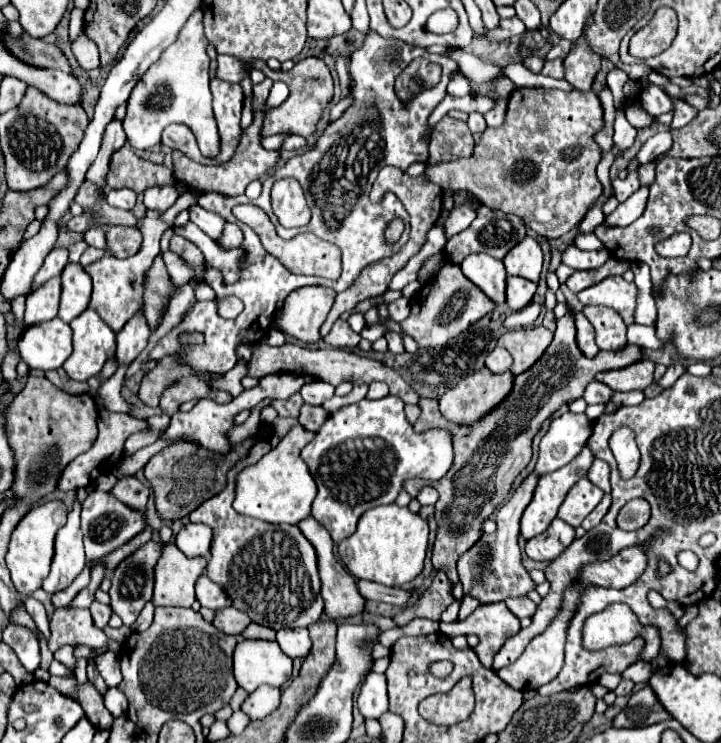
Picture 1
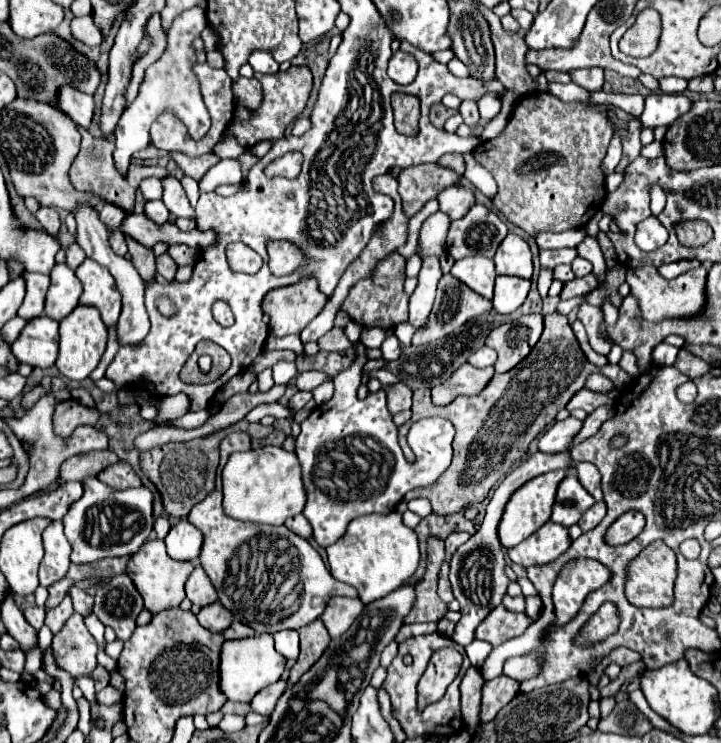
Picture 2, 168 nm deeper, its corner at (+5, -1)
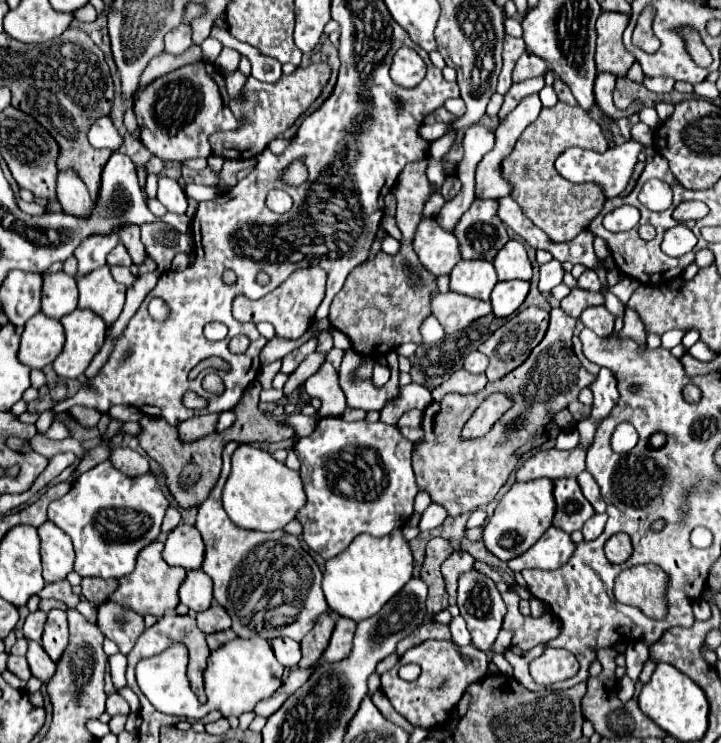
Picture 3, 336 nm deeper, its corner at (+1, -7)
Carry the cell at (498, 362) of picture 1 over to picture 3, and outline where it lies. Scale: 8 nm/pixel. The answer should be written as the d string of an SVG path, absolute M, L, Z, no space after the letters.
M471 352L465 356L463 360L463 368L471 374L479 374L479 372L485 372L487 368L487 356L481 354L481 352Z

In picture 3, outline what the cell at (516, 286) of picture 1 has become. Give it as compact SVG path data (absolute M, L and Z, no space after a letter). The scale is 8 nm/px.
M509 280L509 282L497 282L491 292L491 306L493 314L499 318L511 316L529 294L529 282L525 280Z

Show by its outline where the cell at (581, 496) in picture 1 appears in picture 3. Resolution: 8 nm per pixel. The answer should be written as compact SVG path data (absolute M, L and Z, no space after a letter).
M563 478L553 482L553 496L555 496L555 516L553 516L553 526L573 532L581 530L581 526L595 514L591 504L587 504L585 496L581 494L581 488L575 478Z

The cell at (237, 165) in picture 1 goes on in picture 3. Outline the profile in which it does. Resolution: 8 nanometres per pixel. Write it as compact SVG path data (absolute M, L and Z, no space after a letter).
M235 70L231 74L225 74L225 84L227 84L227 92L229 92L231 98L241 96L241 88L243 88L245 80L247 80L247 76L243 76L239 70Z

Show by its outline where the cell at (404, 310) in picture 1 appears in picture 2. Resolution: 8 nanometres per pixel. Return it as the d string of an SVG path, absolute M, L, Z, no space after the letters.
M401 322L399 326L395 326L395 336L397 336L399 340L403 340L407 346L409 346L413 334L415 334L415 328L411 326L411 322Z

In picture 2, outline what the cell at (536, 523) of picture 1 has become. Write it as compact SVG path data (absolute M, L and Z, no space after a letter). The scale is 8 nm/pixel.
M563 468L563 470L553 470L553 472L547 472L543 476L537 476L533 480L529 480L527 484L523 484L513 496L511 500L507 502L505 506L505 512L503 512L503 518L499 522L499 540L505 548L513 548L517 546L519 542L523 542L525 538L529 538L535 530L539 530L551 516L551 506L555 502L555 494L557 494L557 488L561 484L561 480L569 474L571 468Z

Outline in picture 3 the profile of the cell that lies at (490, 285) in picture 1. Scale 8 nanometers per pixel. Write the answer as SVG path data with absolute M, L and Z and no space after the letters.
M461 260L449 274L449 290L479 298L479 300L489 300L489 294L493 286L497 284L497 274L491 262L483 260Z

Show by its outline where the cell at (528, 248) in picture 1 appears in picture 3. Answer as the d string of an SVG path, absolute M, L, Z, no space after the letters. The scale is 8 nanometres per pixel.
M509 240L493 260L499 280L531 280L531 262L521 242Z

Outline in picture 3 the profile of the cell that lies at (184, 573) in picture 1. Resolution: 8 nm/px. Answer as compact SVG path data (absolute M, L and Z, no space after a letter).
M155 540L147 548L143 548L143 552L139 552L139 556L137 556L135 570L131 574L119 578L117 590L111 592L111 596L107 600L117 602L123 608L127 606L129 610L137 612L139 616L153 614L153 616L161 618L165 612L175 610L175 606L179 604L177 590L185 578L185 570L167 566L167 562L161 558L161 552L163 552L163 542L159 542L159 540Z

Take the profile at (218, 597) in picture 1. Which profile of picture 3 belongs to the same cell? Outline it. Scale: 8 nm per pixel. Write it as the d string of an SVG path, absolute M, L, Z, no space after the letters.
M189 570L179 586L179 600L187 608L201 612L213 602L213 582L203 570Z

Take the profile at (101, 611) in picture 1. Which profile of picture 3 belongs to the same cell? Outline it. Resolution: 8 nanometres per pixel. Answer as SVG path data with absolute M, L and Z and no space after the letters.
M59 580L59 582L53 582L53 584L45 584L45 588L37 596L39 598L55 598L55 600L61 600L69 608L75 608L77 602L79 602L79 596L75 596L71 592L71 584L67 580Z

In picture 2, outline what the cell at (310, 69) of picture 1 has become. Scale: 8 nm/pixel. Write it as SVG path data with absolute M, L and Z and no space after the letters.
M291 66L287 72L277 72L273 76L265 76L265 74L255 74L255 78L261 82L263 86L263 102L257 108L255 116L249 122L239 122L233 120L231 126L227 128L227 132L231 132L241 146L253 146L265 138L283 138L285 130L291 122L297 120L297 116L307 108L309 102L309 94L313 88L313 74L307 66Z

